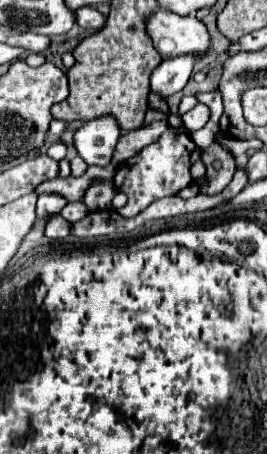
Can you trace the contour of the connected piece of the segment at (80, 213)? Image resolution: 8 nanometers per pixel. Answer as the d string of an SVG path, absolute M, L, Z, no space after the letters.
M75 201L75 203L67 203L67 207L63 207L61 217L73 223L73 221L81 221L87 213L89 213L89 209L85 207L85 203L83 201Z

